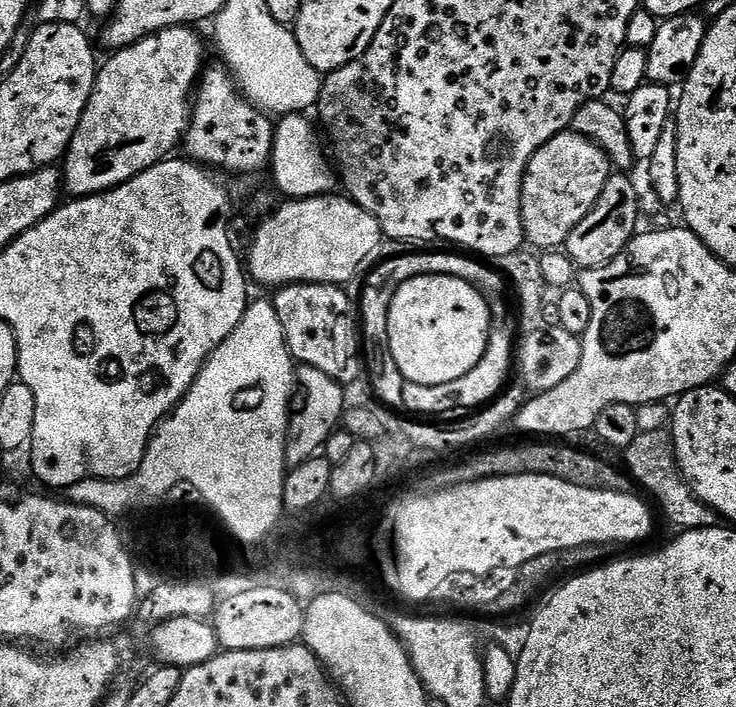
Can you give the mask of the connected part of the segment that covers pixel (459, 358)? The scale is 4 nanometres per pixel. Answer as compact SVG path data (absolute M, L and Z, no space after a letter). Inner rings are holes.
M446 274L414 277L406 281L394 294L388 320L389 344L398 370L407 383L422 386L442 386L442 382L454 382L462 378L462 374L470 374L488 350L494 323L488 299L467 279L459 280Z

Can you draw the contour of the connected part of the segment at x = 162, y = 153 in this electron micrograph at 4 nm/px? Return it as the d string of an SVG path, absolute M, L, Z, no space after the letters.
M191 27L167 28L161 32L155 32L152 36L140 40L137 44L131 44L129 48L122 48L111 53L112 56L108 61L103 61L102 67L99 69L96 85L92 91L92 97L88 103L88 109L82 114L82 118L78 122L78 130L74 134L74 138L70 142L68 151L62 161L62 171L64 173L64 187L71 193L73 197L93 196L99 192L108 192L111 188L116 188L120 184L133 180L139 172L150 170L154 165L160 163L161 160L167 160L173 155L172 152L176 147L181 147L182 141L185 139L186 133L192 123L192 110L194 107L194 92L192 96L192 87L197 87L198 81L202 76L204 64L204 44L200 41L199 31L193 30Z

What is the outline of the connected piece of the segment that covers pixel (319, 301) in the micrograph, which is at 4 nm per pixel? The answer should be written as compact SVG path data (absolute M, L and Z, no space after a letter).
M286 284L274 296L288 351L297 365L322 370L331 380L349 386L362 376L362 327L358 304L335 284Z

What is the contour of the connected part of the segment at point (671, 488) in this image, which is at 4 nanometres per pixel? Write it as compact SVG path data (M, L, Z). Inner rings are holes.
M650 430L639 431L634 442L623 449L622 456L628 465L626 471L641 489L645 488L654 499L660 503L662 511L668 515L672 524L677 524L677 529L693 532L699 528L717 527L718 517L715 510L707 508L702 501L690 490L690 486L680 473L680 466L676 462L676 451L672 441L671 431Z

